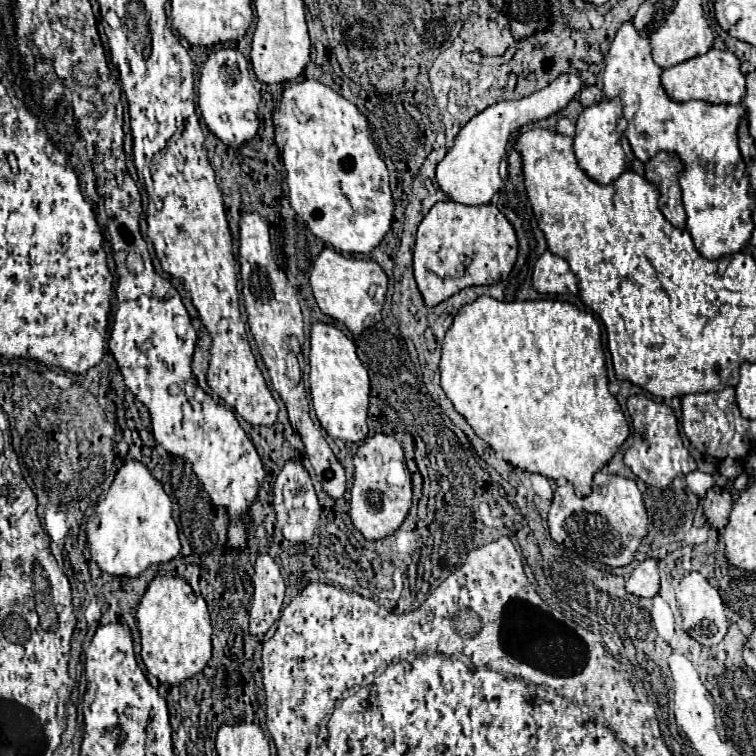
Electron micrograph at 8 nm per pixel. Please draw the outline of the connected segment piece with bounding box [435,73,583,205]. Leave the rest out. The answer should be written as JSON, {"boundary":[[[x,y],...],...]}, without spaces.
{"boundary":[[[563,73],[545,89],[517,99],[517,101],[501,101],[479,115],[475,115],[455,137],[453,147],[447,151],[443,161],[437,165],[437,185],[439,189],[455,203],[463,205],[487,205],[491,197],[503,187],[503,179],[499,177],[499,163],[505,157],[505,147],[513,131],[523,127],[525,123],[547,119],[549,115],[563,109],[579,91],[583,89],[583,81],[575,73]]]}

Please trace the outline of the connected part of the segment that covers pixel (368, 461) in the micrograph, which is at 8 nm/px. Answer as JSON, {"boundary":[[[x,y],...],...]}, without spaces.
{"boundary":[[[385,433],[367,437],[357,449],[351,487],[351,521],[365,539],[377,541],[391,535],[407,517],[411,507],[411,473],[405,465],[401,445]]]}

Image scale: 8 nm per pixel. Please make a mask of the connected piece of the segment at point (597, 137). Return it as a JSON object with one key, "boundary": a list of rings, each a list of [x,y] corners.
{"boundary":[[[605,99],[591,107],[585,107],[577,119],[577,133],[575,133],[575,157],[579,167],[597,183],[611,183],[623,171],[631,169],[633,151],[625,137],[627,119],[623,117],[623,103],[621,99]]]}

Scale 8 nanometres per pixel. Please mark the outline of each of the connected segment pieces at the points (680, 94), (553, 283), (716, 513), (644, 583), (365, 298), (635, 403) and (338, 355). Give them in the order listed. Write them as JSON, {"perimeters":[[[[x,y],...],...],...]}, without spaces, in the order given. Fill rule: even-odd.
{"perimeters":[[[[709,49],[705,55],[693,57],[685,63],[669,67],[661,75],[661,85],[671,101],[687,103],[687,101],[705,101],[709,105],[739,105],[745,95],[745,77],[739,71],[741,61],[729,53],[719,49]]],[[[545,251],[533,269],[533,289],[539,293],[577,295],[577,277],[571,273],[565,259]]],[[[713,487],[711,491],[707,491],[703,499],[703,513],[707,517],[707,523],[717,531],[721,531],[729,523],[731,505],[733,505],[733,499],[727,489]]],[[[645,559],[627,579],[627,593],[637,597],[655,597],[659,593],[659,571],[655,559]]],[[[327,247],[319,253],[311,267],[311,287],[319,309],[331,319],[345,323],[353,335],[359,335],[365,327],[381,319],[381,307],[387,293],[387,275],[375,261],[343,257],[335,249]],[[369,285],[377,285],[375,295],[369,295]]],[[[631,395],[627,399],[627,409],[633,423],[633,443],[625,451],[625,465],[643,479],[649,487],[663,489],[667,487],[677,475],[687,475],[697,469],[695,459],[683,447],[679,439],[679,425],[673,409],[665,403],[653,401],[645,395]]],[[[313,323],[311,355],[309,355],[309,387],[313,409],[321,427],[333,439],[363,441],[367,437],[367,405],[369,405],[369,375],[361,365],[355,345],[343,331],[329,323]]]]}

